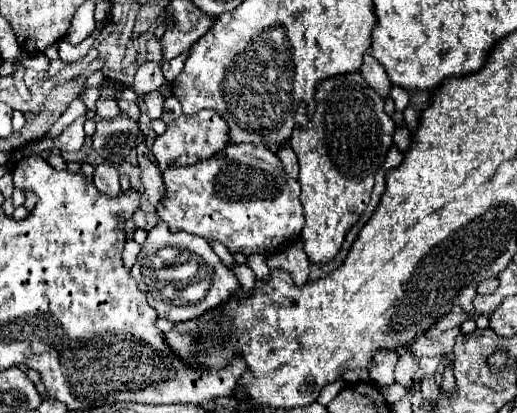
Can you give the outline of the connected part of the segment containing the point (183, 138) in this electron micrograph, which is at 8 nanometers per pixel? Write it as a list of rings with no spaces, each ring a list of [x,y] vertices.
[[[200,110],[194,116],[180,116],[178,120],[170,122],[166,132],[156,138],[152,146],[154,162],[164,172],[168,166],[190,166],[204,158],[210,158],[218,150],[226,146],[226,122],[214,114],[214,110]]]

